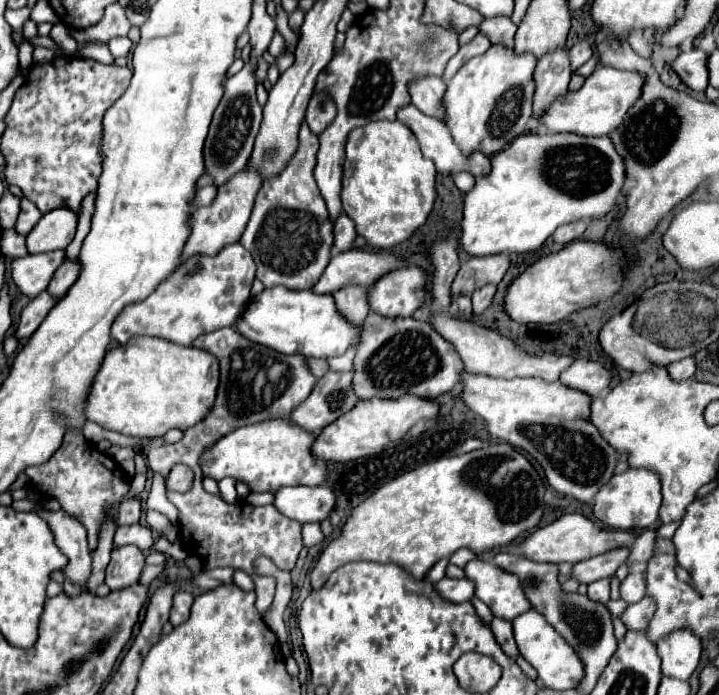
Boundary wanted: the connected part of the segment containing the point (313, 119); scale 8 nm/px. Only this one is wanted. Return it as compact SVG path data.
M316 93L308 103L306 123L310 131L320 135L326 129L326 125L334 119L334 115L336 115L336 107L334 107L332 97L326 93Z

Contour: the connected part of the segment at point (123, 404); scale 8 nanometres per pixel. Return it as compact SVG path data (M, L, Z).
M136 337L126 345L114 347L102 361L98 377L90 389L90 399L86 407L86 417L104 429L140 437L154 439L162 437L170 429L188 429L200 423L214 407L214 395L218 389L218 359L208 351L196 347L178 347L166 339Z

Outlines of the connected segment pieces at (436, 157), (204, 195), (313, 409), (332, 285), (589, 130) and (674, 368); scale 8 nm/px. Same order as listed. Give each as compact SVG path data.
M406 105L398 111L398 121L402 121L404 125L408 125L414 135L418 137L418 143L420 143L420 149L422 149L422 155L430 161L434 161L438 173L442 175L454 175L454 173L460 173L460 171L468 171L472 175L486 175L490 171L490 159L480 153L480 151L474 151L470 155L464 155L462 149L454 143L452 135L450 135L450 129L440 121L440 119L434 119L434 117L428 117L424 115L422 111L418 111L418 107L414 105Z
M214 185L198 189L198 191L196 191L196 197L194 197L196 207L208 207L208 203L214 201L214 195L216 195L216 187L214 187Z
M328 371L322 379L318 379L314 391L302 403L302 407L294 409L290 419L298 423L298 427L320 433L322 427L350 411L358 397L352 391L352 371L350 373L334 373Z
M360 249L340 251L330 259L312 291L320 295L332 295L334 291L350 285L370 287L378 277L386 275L398 265L400 259L390 253L370 253Z
M598 67L578 91L570 91L552 103L550 109L546 109L538 121L544 125L550 133L578 133L586 137L600 137L610 135L624 119L626 111L638 99L642 89L642 77L638 73L620 71L614 67Z
M686 357L680 361L674 361L668 365L668 373L672 379L688 379L696 373L696 361L694 357Z

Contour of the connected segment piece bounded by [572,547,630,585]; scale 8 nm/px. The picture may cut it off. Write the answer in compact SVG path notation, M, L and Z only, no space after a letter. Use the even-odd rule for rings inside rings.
M620 547L620 549L614 549L614 551L606 551L602 555L596 555L592 559L574 563L572 577L576 577L580 583L586 583L586 585L592 583L592 581L604 579L604 577L612 577L616 573L616 569L622 563L626 563L628 555L630 555L630 549Z

